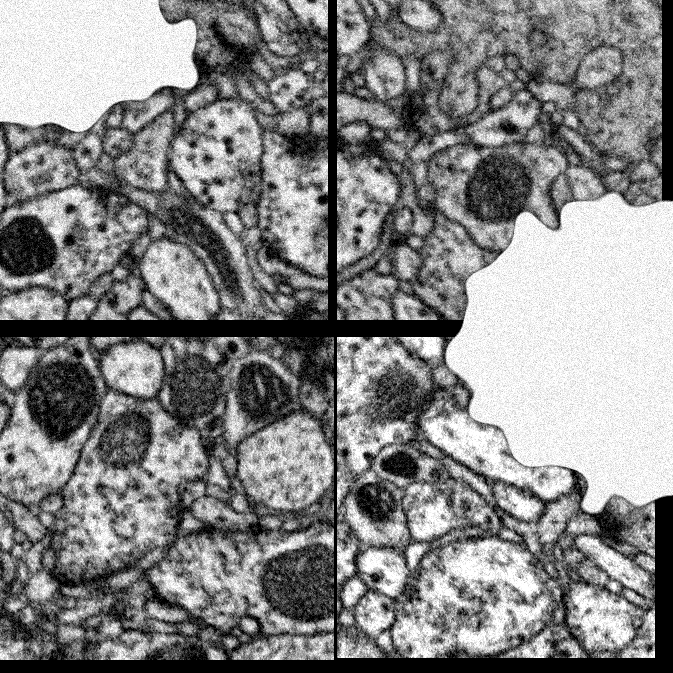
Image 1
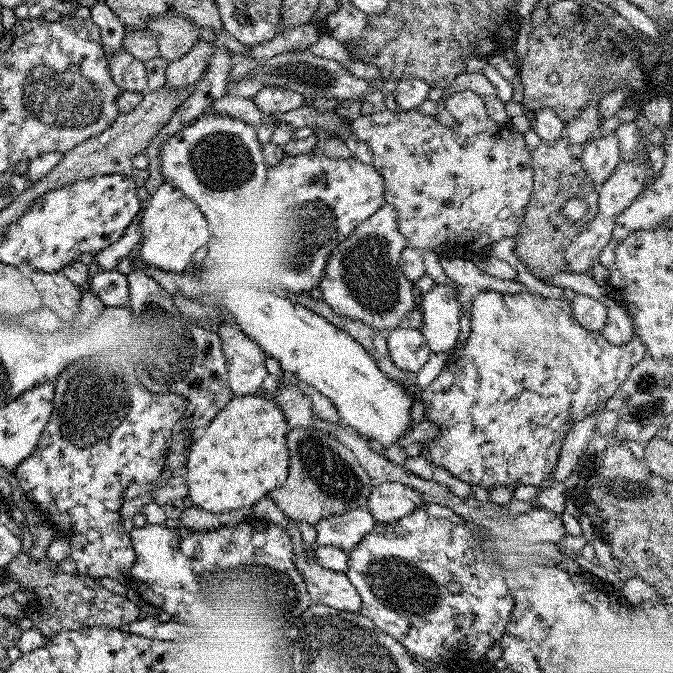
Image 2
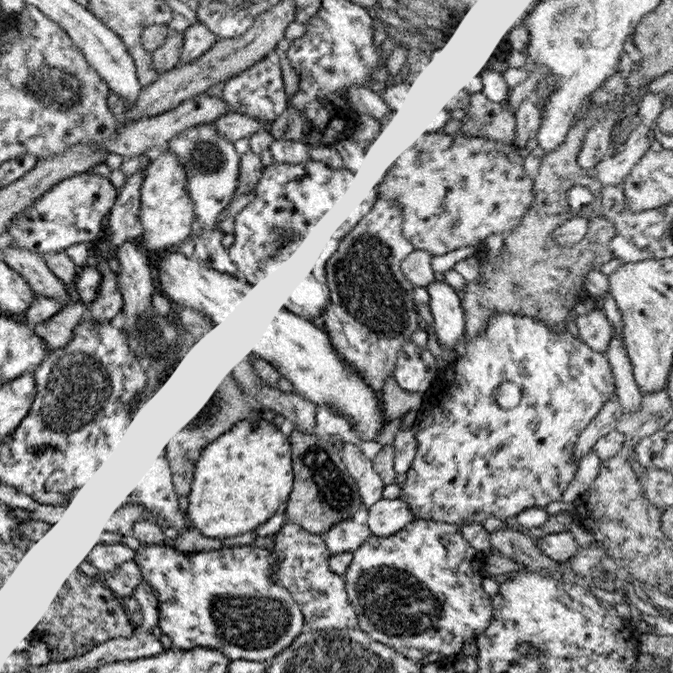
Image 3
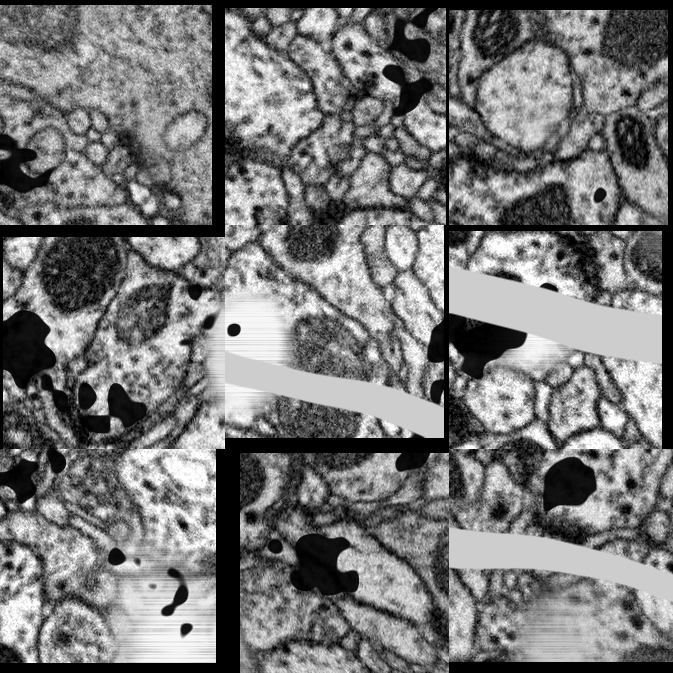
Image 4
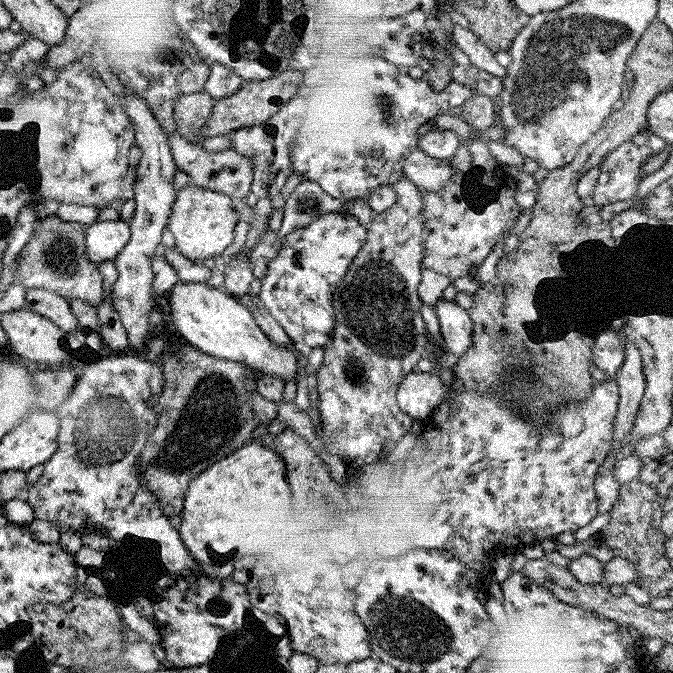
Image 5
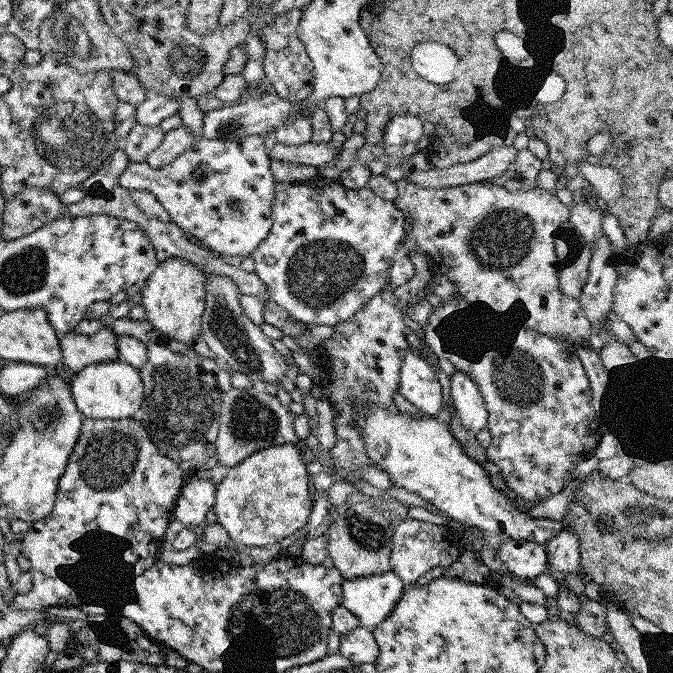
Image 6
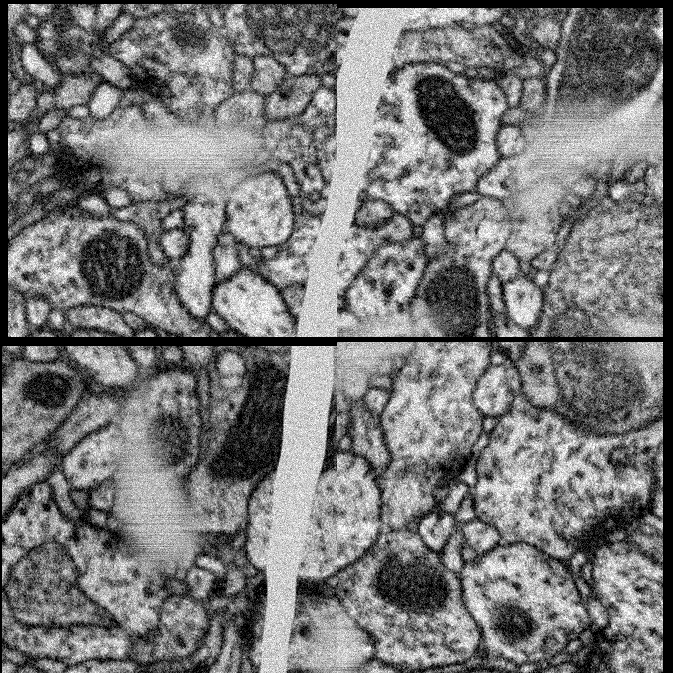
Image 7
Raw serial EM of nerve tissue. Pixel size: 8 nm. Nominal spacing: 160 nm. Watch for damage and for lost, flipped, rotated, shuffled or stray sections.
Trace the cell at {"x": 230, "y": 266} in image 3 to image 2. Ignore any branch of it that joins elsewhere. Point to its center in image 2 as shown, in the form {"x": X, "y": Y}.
{"x": 216, "y": 161}

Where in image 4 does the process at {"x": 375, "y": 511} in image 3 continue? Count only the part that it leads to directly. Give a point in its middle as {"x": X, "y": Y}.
{"x": 272, "y": 607}

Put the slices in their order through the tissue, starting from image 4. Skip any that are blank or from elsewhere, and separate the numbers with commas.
4, 1, 6, 2, 3, 5, 7

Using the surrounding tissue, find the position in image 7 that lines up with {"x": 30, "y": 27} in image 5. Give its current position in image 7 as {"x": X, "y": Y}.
{"x": 69, "y": 41}

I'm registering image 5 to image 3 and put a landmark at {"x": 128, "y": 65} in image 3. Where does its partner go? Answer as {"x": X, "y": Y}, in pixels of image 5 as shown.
{"x": 152, "y": 108}

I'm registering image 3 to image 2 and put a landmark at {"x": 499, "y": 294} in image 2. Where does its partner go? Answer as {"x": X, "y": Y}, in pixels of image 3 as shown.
{"x": 498, "y": 309}

